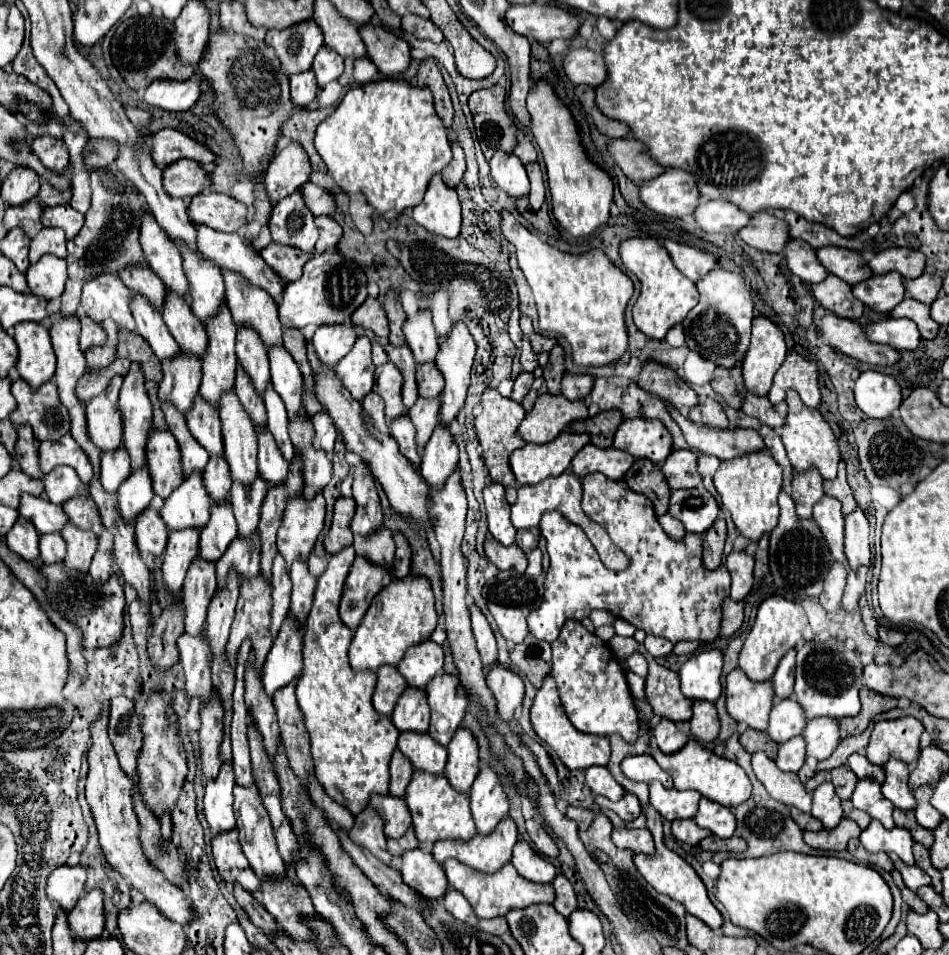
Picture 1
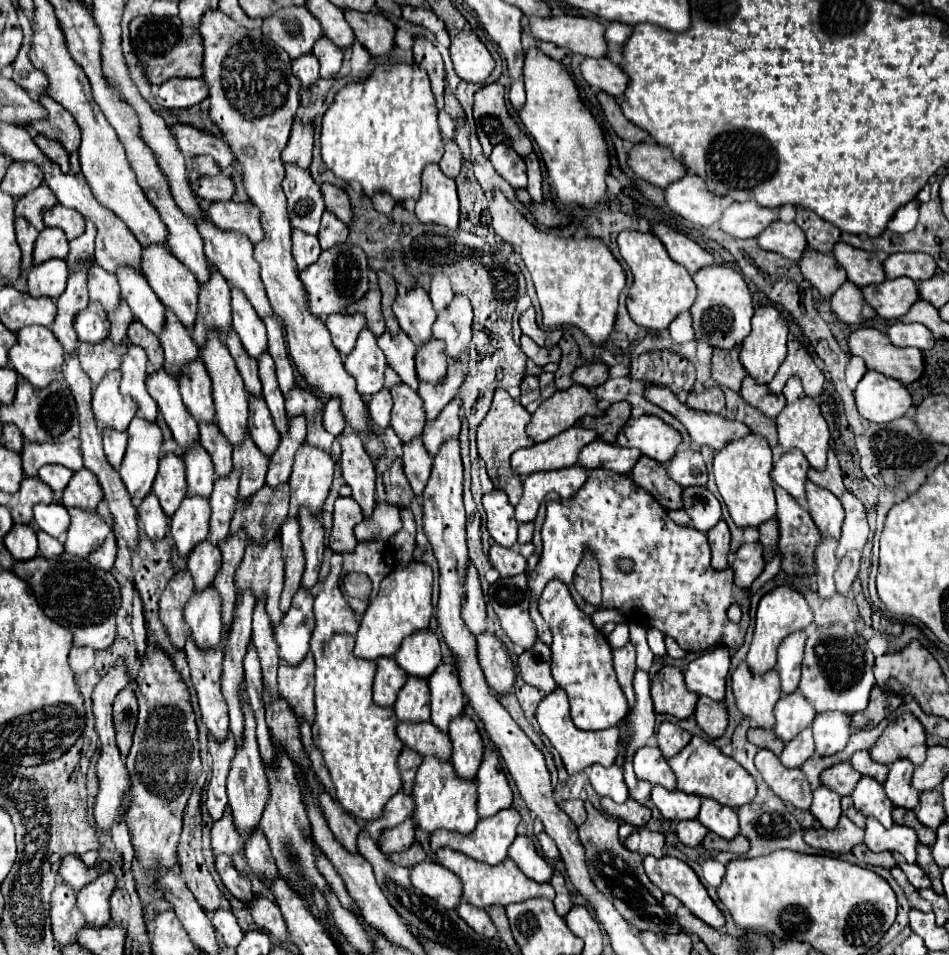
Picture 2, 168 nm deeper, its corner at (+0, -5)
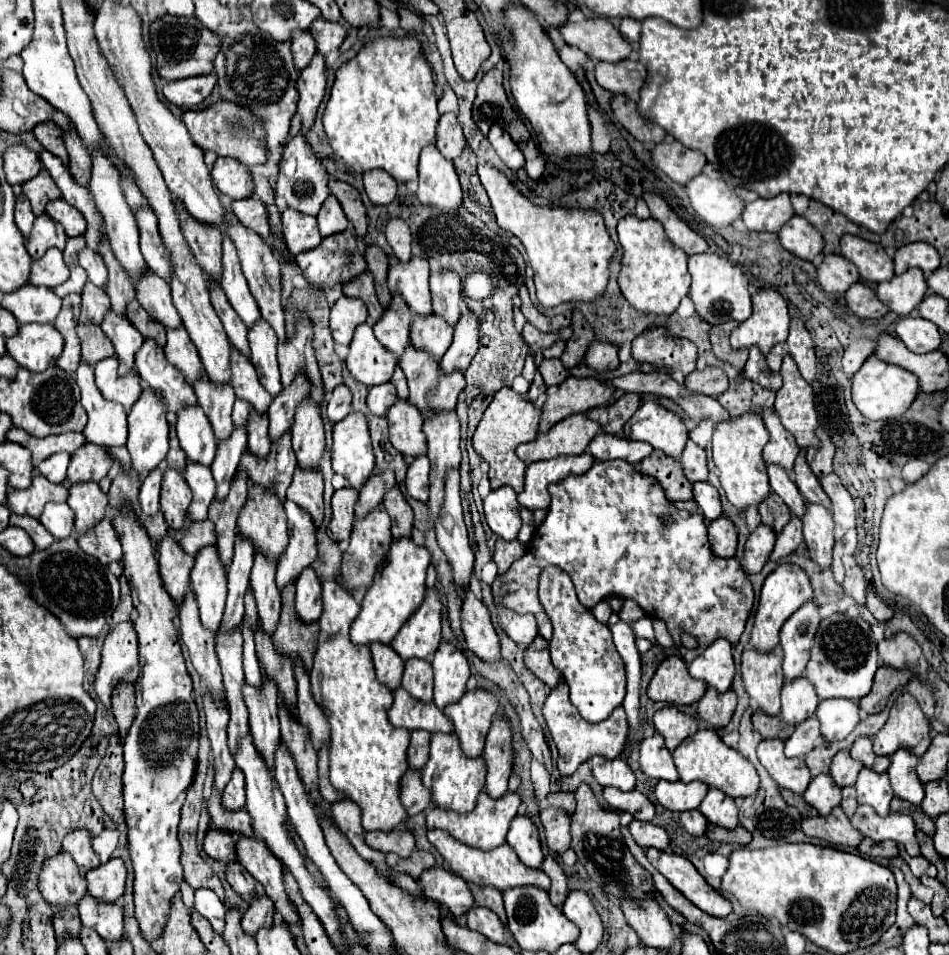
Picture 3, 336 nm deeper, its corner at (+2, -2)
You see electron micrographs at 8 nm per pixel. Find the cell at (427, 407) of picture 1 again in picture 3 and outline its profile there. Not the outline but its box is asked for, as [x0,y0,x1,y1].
[440,309,480,373]

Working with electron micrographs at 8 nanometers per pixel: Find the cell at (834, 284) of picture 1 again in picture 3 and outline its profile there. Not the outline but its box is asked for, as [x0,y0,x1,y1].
[846,283,890,319]

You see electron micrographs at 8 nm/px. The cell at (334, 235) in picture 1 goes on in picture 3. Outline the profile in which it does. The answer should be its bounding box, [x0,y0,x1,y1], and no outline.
[316,195,348,237]

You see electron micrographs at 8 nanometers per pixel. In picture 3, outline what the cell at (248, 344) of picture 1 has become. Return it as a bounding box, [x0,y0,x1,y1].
[220,241,260,327]

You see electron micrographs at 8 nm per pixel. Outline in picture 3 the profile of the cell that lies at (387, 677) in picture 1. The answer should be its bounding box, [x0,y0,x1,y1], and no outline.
[370,645,404,691]

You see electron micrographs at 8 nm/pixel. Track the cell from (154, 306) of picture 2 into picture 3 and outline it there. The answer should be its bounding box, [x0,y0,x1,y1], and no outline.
[90,153,146,279]

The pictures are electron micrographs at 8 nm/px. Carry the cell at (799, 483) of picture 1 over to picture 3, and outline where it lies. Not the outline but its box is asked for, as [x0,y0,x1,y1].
[762,409,800,471]

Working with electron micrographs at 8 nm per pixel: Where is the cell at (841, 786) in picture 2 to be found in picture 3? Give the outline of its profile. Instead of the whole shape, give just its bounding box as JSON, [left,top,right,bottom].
[830,751,864,787]

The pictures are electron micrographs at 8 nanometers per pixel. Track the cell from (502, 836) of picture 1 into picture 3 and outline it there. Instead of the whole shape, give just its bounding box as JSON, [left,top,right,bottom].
[426,791,520,851]

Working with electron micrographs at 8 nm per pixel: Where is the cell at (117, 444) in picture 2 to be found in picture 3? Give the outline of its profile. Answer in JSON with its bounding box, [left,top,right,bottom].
[78,361,128,445]

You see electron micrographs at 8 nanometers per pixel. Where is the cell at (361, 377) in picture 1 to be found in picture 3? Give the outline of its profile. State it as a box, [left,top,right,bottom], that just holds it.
[346,323,398,387]

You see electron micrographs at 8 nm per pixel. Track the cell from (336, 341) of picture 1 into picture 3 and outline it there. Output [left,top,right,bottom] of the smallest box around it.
[330,295,368,345]

